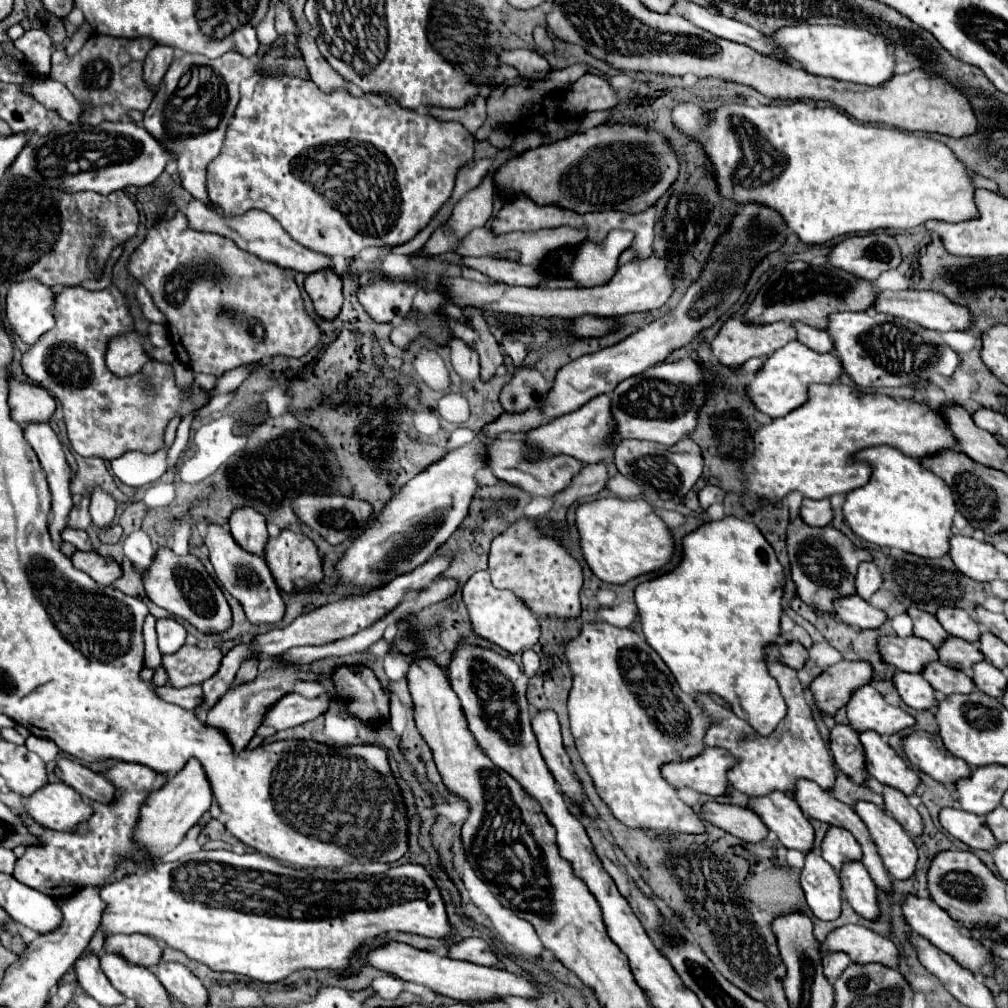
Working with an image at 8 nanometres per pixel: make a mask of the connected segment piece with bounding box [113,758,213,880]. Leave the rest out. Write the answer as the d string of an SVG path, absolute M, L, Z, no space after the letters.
M193 758L193 760L187 762L187 766L181 772L167 778L165 786L151 792L147 796L147 800L141 804L139 822L137 822L137 826L133 830L133 840L139 846L139 850L145 852L145 860L139 862L139 860L135 860L131 856L123 858L117 864L117 870L115 870L113 878L119 880L123 876L129 876L129 874L135 874L139 870L145 870L145 868L151 868L151 866L159 864L163 860L163 856L167 852L171 852L183 840L187 830L191 826L195 826L197 820L209 810L211 802L213 802L211 786L207 784L207 778L205 778L205 772L203 772L201 764Z

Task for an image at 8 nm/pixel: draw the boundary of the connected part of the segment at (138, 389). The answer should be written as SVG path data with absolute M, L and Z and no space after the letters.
M69 286L69 288L61 290L55 296L55 320L57 320L55 328L51 332L47 332L47 336L43 336L43 340L39 340L39 344L31 346L23 354L23 360L21 360L23 372L29 376L29 380L33 380L35 384L49 390L61 402L63 420L65 420L73 450L79 456L85 456L85 458L97 456L101 460L113 460L129 450L141 450L141 452L153 454L153 452L165 448L163 434L165 434L167 424L175 416L183 418L187 414L199 414L199 410L209 404L207 392L203 388L199 388L197 382L193 382L189 388L179 388L175 384L173 366L167 362L149 360L143 366L141 374L131 376L131 378L117 378L115 374L111 374L107 370L105 352L107 352L109 340L113 336L129 334L135 328L125 292L119 290L119 302L117 302L115 296L111 294L111 290L119 290L119 288L109 286L105 290L85 290L79 286Z

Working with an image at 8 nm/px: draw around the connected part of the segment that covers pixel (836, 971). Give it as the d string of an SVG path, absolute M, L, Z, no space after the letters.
M833 954L833 956L823 956L823 974L829 982L835 982L841 974L843 968L847 968L851 964L851 960L847 956L841 954Z

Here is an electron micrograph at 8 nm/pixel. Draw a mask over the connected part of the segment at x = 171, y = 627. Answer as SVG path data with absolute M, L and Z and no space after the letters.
M173 618L157 620L157 634L159 634L159 650L161 654L173 654L177 652L187 638L187 630L183 624L179 624Z

